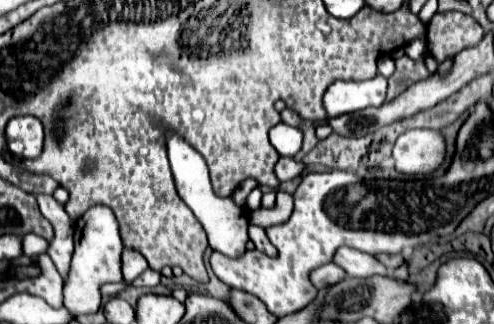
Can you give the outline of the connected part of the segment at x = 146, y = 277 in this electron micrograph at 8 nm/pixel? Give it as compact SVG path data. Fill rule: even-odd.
M149 268L149 270L145 270L145 272L133 282L133 286L149 286L149 288L151 288L151 286L157 286L157 284L159 284L159 276L161 276L159 272L155 272L155 270Z

